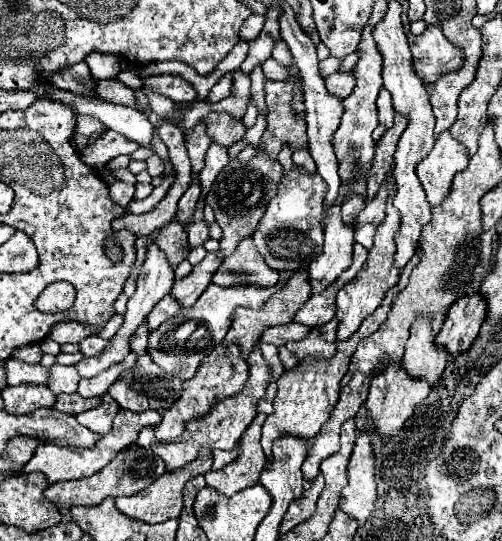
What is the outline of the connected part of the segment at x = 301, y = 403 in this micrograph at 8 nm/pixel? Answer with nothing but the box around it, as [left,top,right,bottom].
[261,254,419,462]

